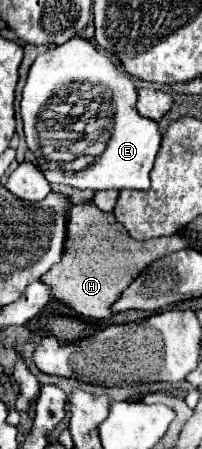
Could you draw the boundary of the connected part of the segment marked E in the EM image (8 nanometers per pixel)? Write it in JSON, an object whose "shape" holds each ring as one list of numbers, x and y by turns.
{"shape":[[70,38,66,44,56,46,52,52,40,54,36,58,36,62,32,64,30,72,28,72,28,80,22,92,22,102,20,102,20,114,22,114,22,122,24,122,24,134,26,134,26,144,28,148,34,152,36,160,38,160,38,168,46,174,48,182,52,184,66,184,66,186,74,186,74,188,90,188,90,190,148,190,150,186,150,172,154,168,154,160,156,154,160,150,162,144,162,132,158,128,156,122,144,118,138,114,136,110,136,86,130,80,130,76,126,72,120,72,114,62,104,56,102,52,98,52,88,40,84,38]]}

